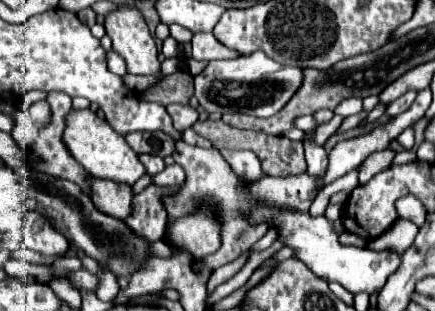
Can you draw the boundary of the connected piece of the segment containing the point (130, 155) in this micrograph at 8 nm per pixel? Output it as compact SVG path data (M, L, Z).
M71 110L65 116L65 130L63 130L63 144L67 146L69 154L91 174L97 178L109 178L117 182L135 184L137 178L145 174L145 166L139 162L137 154L129 148L125 138L117 134L105 120L101 120L93 110Z

